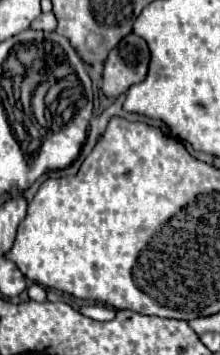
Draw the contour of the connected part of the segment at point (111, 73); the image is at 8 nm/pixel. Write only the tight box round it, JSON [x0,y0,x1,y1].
[103,33,149,97]

